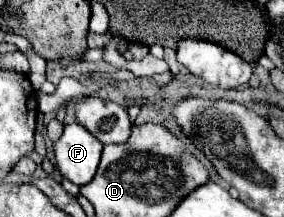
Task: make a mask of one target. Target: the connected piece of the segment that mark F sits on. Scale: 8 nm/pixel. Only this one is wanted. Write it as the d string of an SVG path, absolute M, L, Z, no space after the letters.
M79 123L63 127L63 135L53 143L57 169L75 185L85 185L95 177L103 145Z

